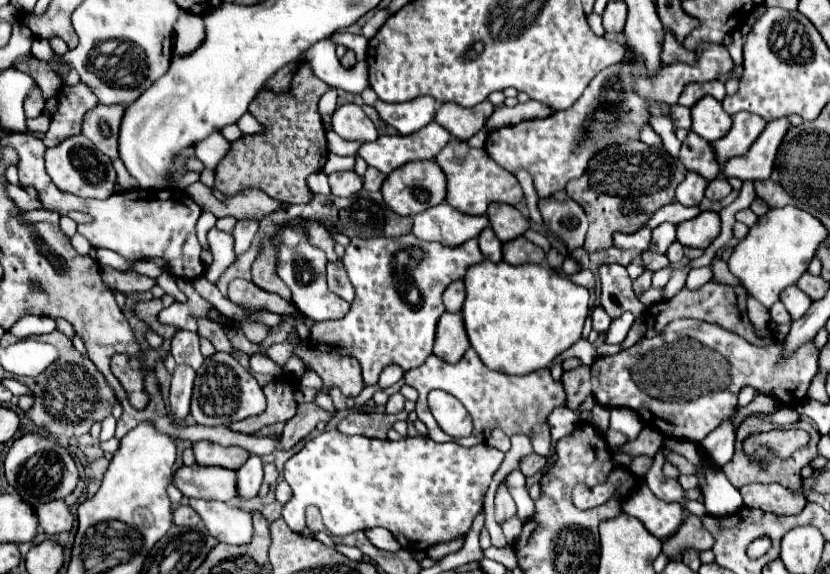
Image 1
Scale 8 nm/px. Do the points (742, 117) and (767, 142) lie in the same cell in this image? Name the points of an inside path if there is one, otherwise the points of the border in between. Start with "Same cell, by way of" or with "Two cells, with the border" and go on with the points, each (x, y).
Two cells, with the border (722, 167), (727, 164), (729, 158), (745, 155), (752, 146), (752, 143), (758, 138), (758, 135), (762, 133), (767, 122)

